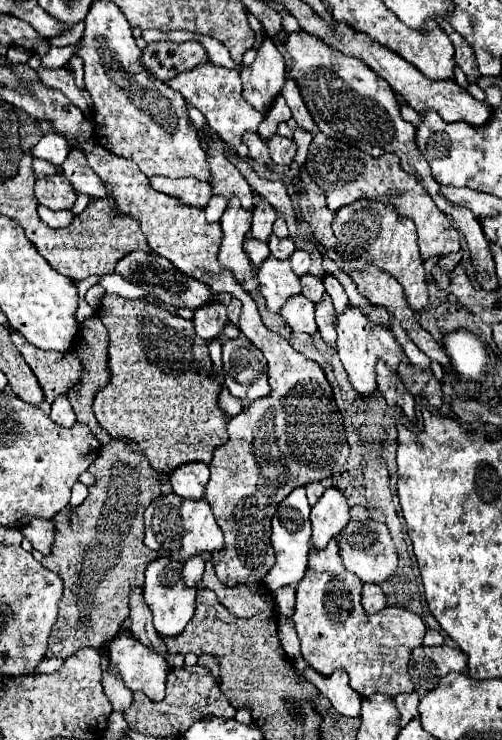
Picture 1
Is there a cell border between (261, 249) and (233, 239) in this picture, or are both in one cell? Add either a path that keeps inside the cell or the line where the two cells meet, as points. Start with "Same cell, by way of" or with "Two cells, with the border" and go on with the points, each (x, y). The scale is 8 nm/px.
Two cells, with the border (245, 241), (243, 244), (243, 250), (244, 253), (247, 253), (248, 261), (251, 261), (251, 266), (255, 274)

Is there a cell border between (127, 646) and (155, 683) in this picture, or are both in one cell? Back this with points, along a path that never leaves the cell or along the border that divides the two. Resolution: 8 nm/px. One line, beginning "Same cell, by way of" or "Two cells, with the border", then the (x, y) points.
Same cell, by way of (136, 668)

